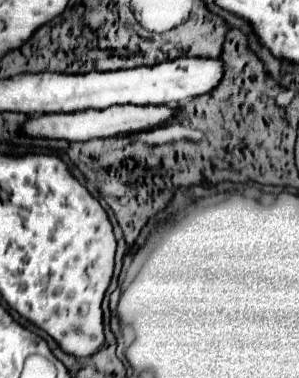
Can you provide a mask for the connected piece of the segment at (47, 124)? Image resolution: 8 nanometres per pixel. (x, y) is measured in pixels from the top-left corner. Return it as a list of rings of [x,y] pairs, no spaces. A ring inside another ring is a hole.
[[[114,105],[102,111],[74,111],[74,113],[46,113],[40,117],[32,117],[24,125],[26,135],[34,137],[50,137],[50,139],[66,139],[66,141],[90,141],[94,137],[110,137],[118,133],[138,133],[146,131],[154,125],[160,125],[174,117],[176,109],[170,107],[138,107],[138,105]]]

